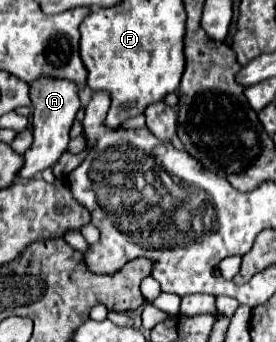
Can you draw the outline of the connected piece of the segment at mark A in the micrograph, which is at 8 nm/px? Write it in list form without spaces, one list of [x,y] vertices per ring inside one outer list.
[[[38,79],[32,87],[32,133],[34,141],[30,149],[24,153],[24,165],[18,171],[20,179],[32,179],[34,175],[42,173],[48,167],[54,167],[54,163],[60,159],[60,155],[68,149],[68,131],[74,123],[74,117],[80,109],[78,89],[64,79]]]

